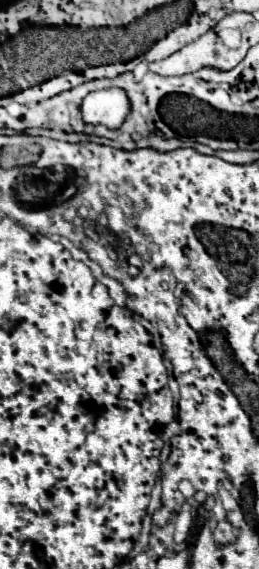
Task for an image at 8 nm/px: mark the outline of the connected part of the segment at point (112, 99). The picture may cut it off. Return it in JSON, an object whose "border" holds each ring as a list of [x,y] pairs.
{"border":[[[122,88],[94,90],[82,100],[80,110],[84,124],[102,124],[110,130],[116,130],[130,114],[130,98]]]}

